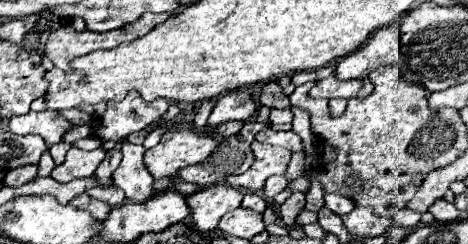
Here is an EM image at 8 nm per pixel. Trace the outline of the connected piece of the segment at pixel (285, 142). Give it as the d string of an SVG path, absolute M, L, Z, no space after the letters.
M266 128L266 130L262 130L262 132L256 134L256 140L272 144L272 146L282 146L282 148L288 148L292 152L304 150L302 148L302 140L300 140L300 136L296 132L278 132L278 130Z

